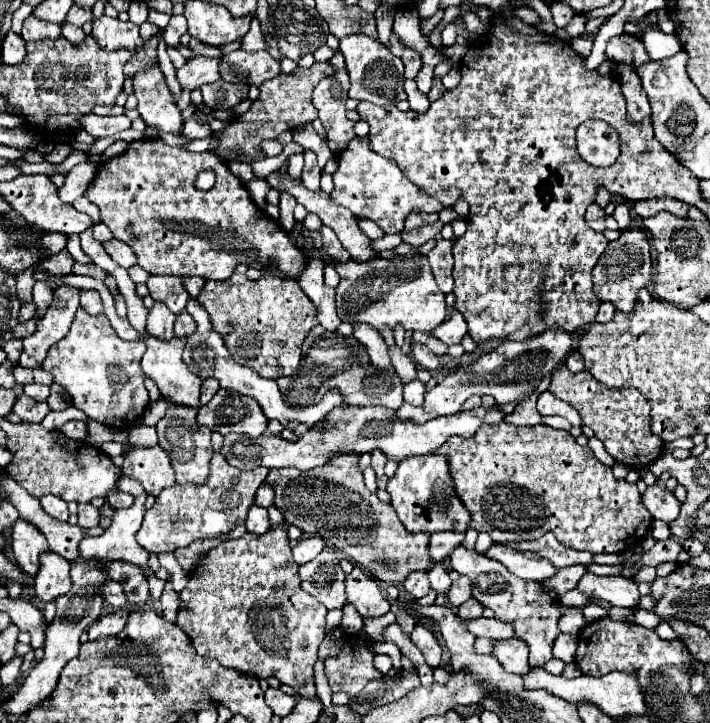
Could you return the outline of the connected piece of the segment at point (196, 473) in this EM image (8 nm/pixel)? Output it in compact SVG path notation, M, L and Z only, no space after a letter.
M172 404L168 408L168 412L164 414L164 418L156 424L158 444L170 456L170 464L174 468L176 482L194 482L194 484L200 484L200 480L208 478L208 464L210 464L210 458L214 454L214 448L210 444L212 430L204 428L204 426L198 426L196 424L196 416L198 416L196 408L188 408L188 406L184 408L184 406Z

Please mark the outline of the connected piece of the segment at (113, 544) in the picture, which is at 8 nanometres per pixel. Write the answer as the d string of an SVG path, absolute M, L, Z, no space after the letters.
M144 492L142 496L136 498L132 508L126 510L116 510L112 516L110 528L98 538L84 538L80 542L80 552L84 558L98 558L100 566L120 560L120 562L130 562L136 566L146 566L150 552L140 548L136 542L136 532L140 530L140 522L144 516L144 500L148 494Z

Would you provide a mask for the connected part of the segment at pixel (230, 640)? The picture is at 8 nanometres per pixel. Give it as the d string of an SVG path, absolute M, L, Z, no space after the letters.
M288 522L260 536L244 534L238 540L222 542L212 548L191 573L187 587L180 592L176 624L188 634L200 656L214 658L222 666L238 672L252 672L258 678L276 678L296 688L296 696L318 698L312 666L318 658L318 646L326 636L328 610L300 588L298 564L292 558L288 540Z

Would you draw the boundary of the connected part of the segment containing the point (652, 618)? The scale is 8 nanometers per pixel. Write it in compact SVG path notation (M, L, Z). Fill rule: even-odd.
M636 610L634 612L634 616L636 616L636 622L640 624L640 626L644 626L644 628L650 628L650 630L654 630L660 622L662 622L662 618L660 616L656 616L654 612L648 612L648 610Z

